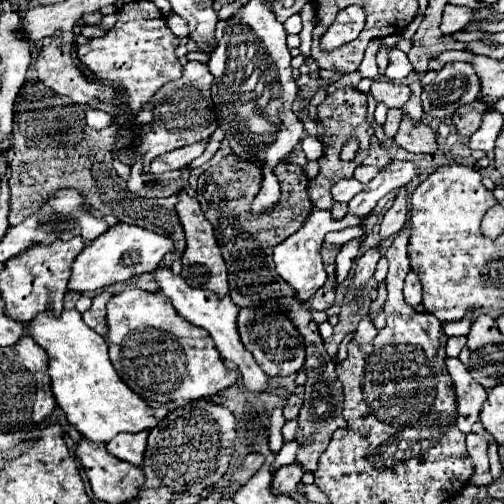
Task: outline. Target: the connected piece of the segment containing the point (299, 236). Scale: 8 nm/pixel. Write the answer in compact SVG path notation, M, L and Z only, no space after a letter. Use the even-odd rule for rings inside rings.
M313 210L311 216L305 220L305 224L295 232L291 234L283 244L279 244L275 250L273 250L273 262L277 266L277 274L287 282L291 284L295 296L299 298L299 302L309 302L315 292L325 284L325 268L323 268L323 262L321 262L321 256L319 256L319 248L323 246L323 238L325 234L331 231L338 231L349 226L360 225L362 219L353 215L347 214L341 220L333 220L331 218L331 212L329 210Z

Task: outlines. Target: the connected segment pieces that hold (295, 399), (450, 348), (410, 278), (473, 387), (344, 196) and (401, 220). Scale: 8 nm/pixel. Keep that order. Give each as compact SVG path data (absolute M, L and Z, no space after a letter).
M291 394L291 396L287 398L285 408L283 408L283 416L285 416L285 420L295 420L297 414L299 414L299 410L301 410L301 398L299 398L297 394Z
M455 336L455 338L449 338L449 342L447 342L447 356L459 356L459 352L463 350L463 346L465 346L465 342L467 342L467 338L465 336Z
M411 270L409 274L407 274L407 278L405 278L405 302L409 304L409 306L417 306L417 304L421 304L421 280L419 280L419 276Z
M447 358L445 362L457 392L457 426L461 432L471 432L471 426L479 420L479 412L487 400L487 390L471 378L459 358Z
M349 178L349 180L339 180L331 188L331 196L333 196L335 202L349 202L361 190L363 190L363 184L359 180L355 180L355 178Z
M405 188L399 190L393 206L385 212L381 220L381 242L393 238L399 230L403 230L403 224L407 224L407 192Z

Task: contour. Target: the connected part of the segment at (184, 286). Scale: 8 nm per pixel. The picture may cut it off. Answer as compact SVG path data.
M159 266L159 268L153 272L153 276L155 276L155 282L157 282L159 290L173 302L175 310L177 310L185 320L189 320L191 324L205 328L205 330L211 334L211 338L213 338L215 348L219 350L219 354L221 354L225 360L231 360L231 362L235 362L235 364L239 366L239 372L241 372L241 376L243 376L243 384L247 386L247 390L265 392L269 378L267 378L267 374L263 374L263 370L259 368L259 364L255 364L251 352L247 352L247 350L243 348L243 344L241 344L241 340L239 340L239 334L235 332L235 320L237 320L239 308L233 304L233 300L231 300L229 296L223 296L223 298L221 298L221 296L215 296L215 294L209 292L209 290L191 288L191 286L183 280L183 276L171 272L171 266Z

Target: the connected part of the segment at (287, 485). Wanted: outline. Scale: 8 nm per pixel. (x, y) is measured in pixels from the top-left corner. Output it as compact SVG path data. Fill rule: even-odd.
M289 464L289 466L281 466L275 474L273 474L273 482L271 482L271 492L273 494L291 494L297 484L301 482L303 476L303 468L299 468L299 464Z

